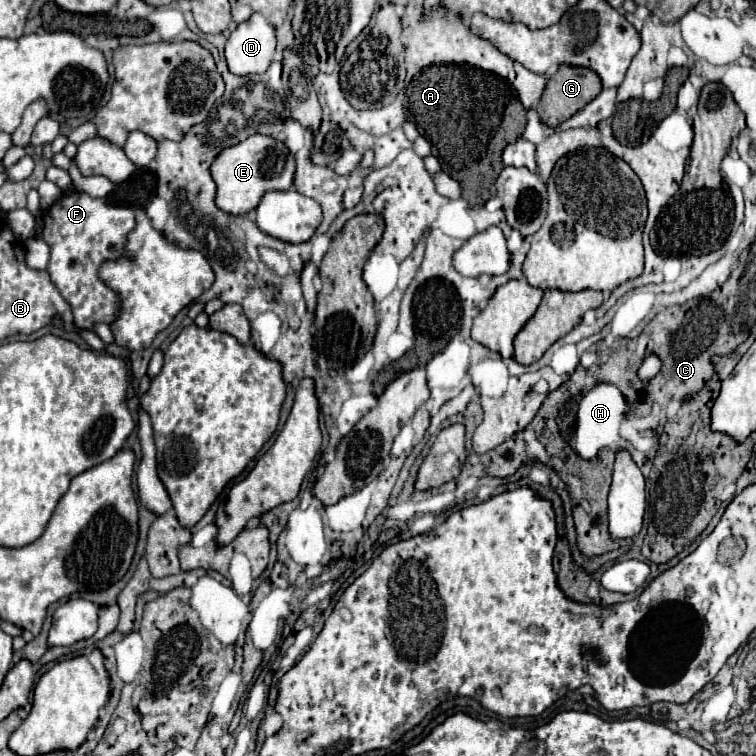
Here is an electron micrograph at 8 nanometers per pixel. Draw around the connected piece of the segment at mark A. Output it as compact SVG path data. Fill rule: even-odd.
M442 64L418 72L406 88L406 96L410 118L430 140L442 172L460 184L462 198L470 206L482 206L496 194L494 182L504 167L502 153L506 145L512 143L506 140L504 128L498 128L510 98L508 82L492 72L478 72L474 66L446 68L446 64Z

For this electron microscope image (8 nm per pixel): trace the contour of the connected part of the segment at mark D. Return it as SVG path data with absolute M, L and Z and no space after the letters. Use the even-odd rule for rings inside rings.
M254 14L250 20L238 24L226 44L226 62L232 74L264 74L272 62L276 50L274 26L262 16Z

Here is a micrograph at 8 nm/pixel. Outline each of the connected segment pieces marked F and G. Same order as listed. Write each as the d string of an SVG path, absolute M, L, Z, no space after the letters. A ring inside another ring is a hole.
M84 192L64 194L44 212L44 242L50 246L50 264L46 272L70 304L76 326L92 330L92 324L114 320L114 292L98 280L98 264L122 252L126 232L134 228L134 212L130 208L112 205L102 198L92 198Z
M562 66L548 78L544 94L538 102L538 118L546 126L558 126L582 110L602 90L602 82L596 72L588 68Z

